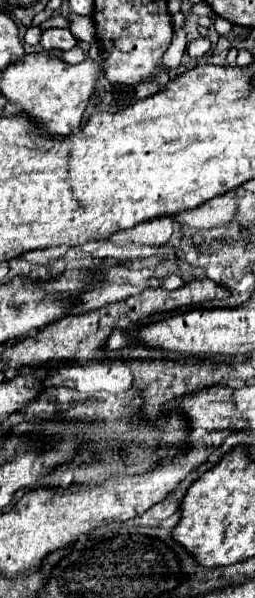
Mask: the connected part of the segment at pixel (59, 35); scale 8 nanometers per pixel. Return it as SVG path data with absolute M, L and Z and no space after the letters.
M52 27L52 29L46 29L42 33L42 39L40 39L40 47L44 51L50 51L50 49L60 49L60 51L70 51L78 41L74 39L74 35L70 33L70 29L58 29L58 27Z

